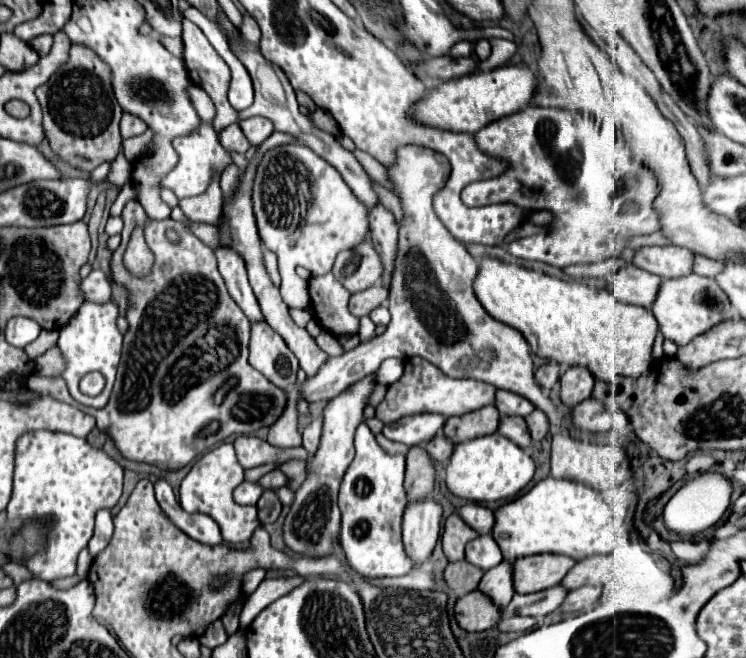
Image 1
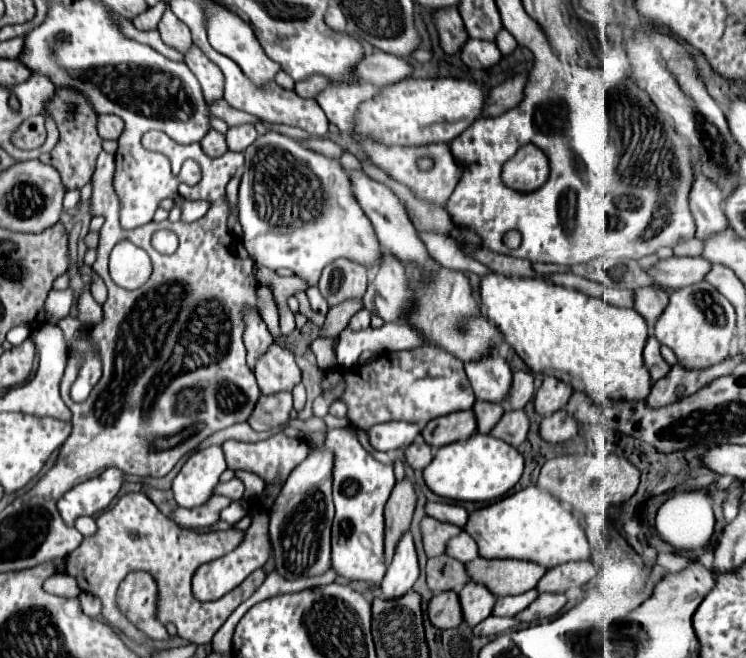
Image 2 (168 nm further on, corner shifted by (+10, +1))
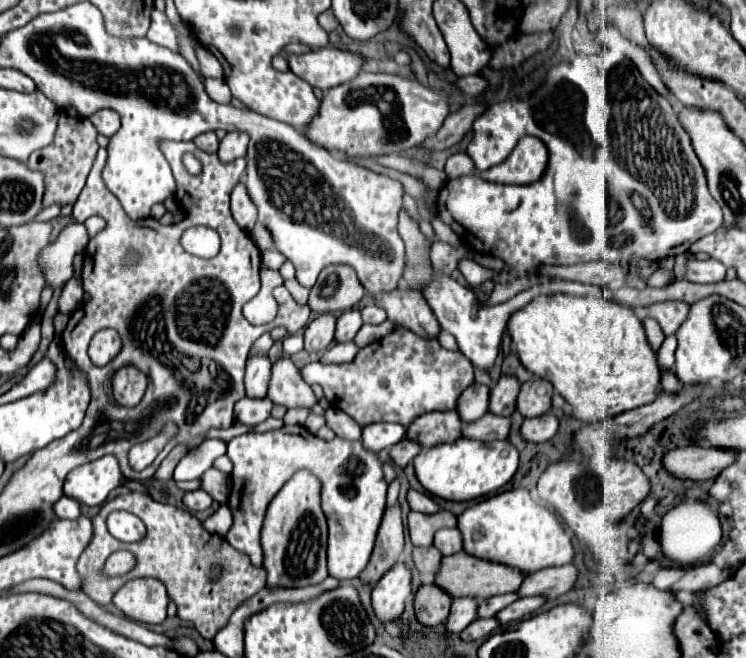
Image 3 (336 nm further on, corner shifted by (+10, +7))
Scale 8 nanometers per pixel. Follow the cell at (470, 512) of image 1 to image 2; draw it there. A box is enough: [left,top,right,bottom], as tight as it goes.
[426,503,468,529]

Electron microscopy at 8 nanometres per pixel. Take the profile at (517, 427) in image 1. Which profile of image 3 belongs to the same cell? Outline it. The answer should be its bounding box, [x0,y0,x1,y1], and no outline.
[456,383,490,423]

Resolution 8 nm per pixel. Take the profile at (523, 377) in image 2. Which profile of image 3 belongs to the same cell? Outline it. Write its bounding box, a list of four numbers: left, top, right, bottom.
[490,377,520,417]

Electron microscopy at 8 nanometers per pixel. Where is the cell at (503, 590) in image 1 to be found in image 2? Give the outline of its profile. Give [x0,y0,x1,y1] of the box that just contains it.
[460,581,496,625]

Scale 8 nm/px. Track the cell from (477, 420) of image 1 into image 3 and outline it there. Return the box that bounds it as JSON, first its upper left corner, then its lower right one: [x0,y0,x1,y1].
[406,411,462,447]

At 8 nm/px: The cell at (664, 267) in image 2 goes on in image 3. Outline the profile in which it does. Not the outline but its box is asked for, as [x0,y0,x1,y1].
[686,259,726,283]

